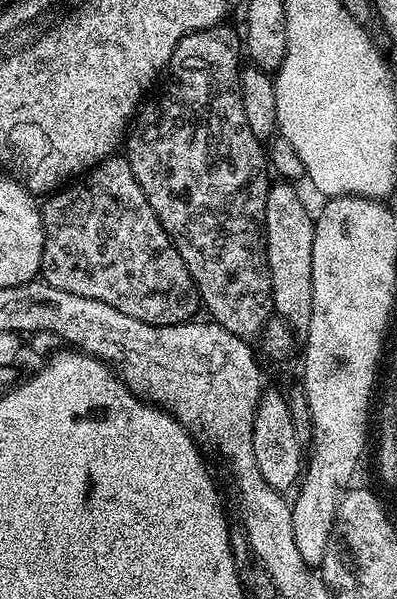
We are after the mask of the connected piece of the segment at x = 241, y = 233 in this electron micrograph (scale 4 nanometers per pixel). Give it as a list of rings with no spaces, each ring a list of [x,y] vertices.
[[[229,23],[212,25],[203,31],[188,33],[183,39],[179,39],[169,64],[165,67],[163,80],[160,82],[160,85],[162,84],[161,90],[159,90],[159,85],[156,92],[138,108],[131,122],[131,128],[127,133],[127,145],[129,141],[127,160],[139,187],[143,187],[143,195],[147,195],[147,203],[151,203],[151,211],[155,211],[159,223],[172,237],[173,246],[179,251],[183,263],[187,263],[187,271],[191,271],[191,279],[197,285],[197,294],[201,297],[202,306],[206,310],[209,308],[208,316],[216,325],[223,326],[224,329],[231,331],[237,337],[253,339],[265,332],[265,325],[275,313],[273,284],[271,283],[269,264],[265,254],[265,204],[271,184],[271,178],[269,178],[269,173],[271,177],[271,166],[267,160],[266,146],[251,131],[251,123],[247,123],[247,115],[243,115],[243,103],[241,102],[243,92],[241,88],[242,68],[243,37],[238,30],[236,33],[229,26]]]

